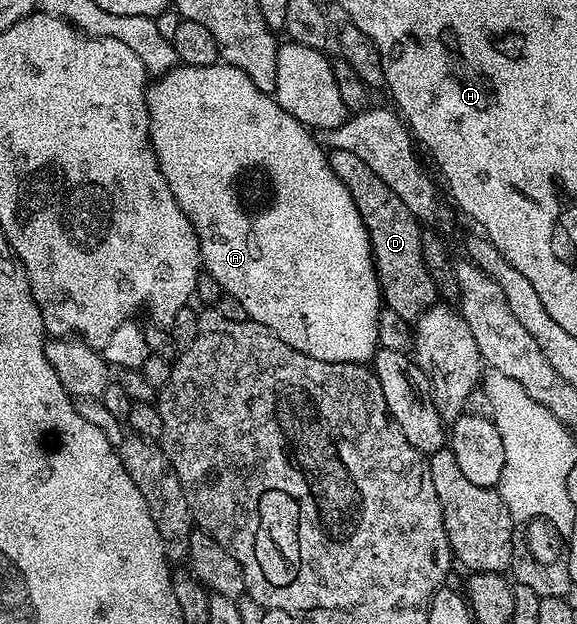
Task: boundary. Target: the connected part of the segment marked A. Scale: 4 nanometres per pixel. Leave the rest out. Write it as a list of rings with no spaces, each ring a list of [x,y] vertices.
[[[179,63],[163,76],[156,76],[147,91],[147,122],[151,128],[151,146],[157,155],[161,175],[165,175],[169,191],[173,191],[181,211],[185,211],[189,223],[193,223],[197,231],[199,256],[206,276],[217,279],[220,290],[233,295],[233,299],[237,299],[237,303],[245,307],[250,320],[269,327],[269,331],[289,343],[289,347],[322,361],[358,365],[370,362],[379,349],[377,319],[381,308],[379,280],[375,274],[375,261],[371,258],[371,244],[367,228],[353,203],[353,197],[331,170],[327,153],[317,140],[316,134],[297,119],[293,119],[293,115],[282,109],[272,94],[262,93],[257,87],[253,87],[253,79],[249,79],[245,71],[226,63],[216,63],[209,67]]]

